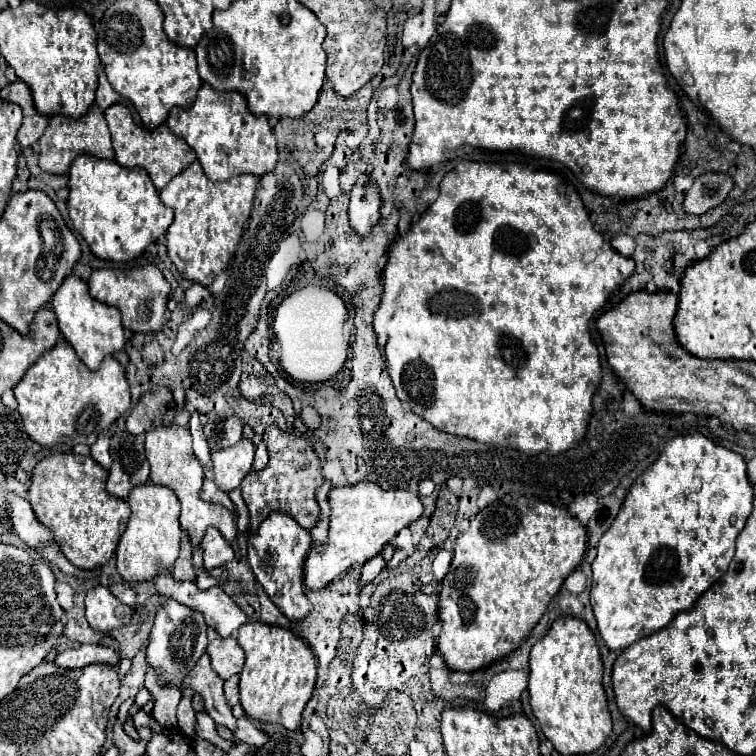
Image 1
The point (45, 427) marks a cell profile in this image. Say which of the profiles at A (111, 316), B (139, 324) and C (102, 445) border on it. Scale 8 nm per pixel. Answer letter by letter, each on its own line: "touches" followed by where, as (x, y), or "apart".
A: touches (81, 360)
B: apart
C: touches (98, 435)

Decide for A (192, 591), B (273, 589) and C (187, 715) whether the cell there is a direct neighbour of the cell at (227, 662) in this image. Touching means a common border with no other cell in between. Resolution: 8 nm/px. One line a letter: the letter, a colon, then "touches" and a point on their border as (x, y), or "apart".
A: touches (219, 635)
B: apart
C: apart

